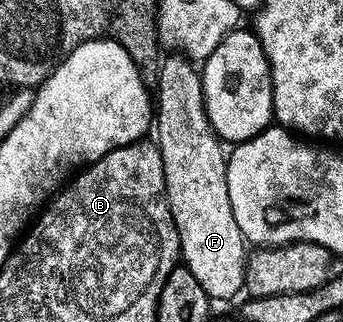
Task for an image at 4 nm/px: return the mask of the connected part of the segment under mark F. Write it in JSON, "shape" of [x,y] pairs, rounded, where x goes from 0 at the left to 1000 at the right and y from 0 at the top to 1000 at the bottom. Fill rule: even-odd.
{"shape":[[[501,171],[496,177],[501,180],[481,180],[469,199],[464,258],[449,295],[449,419],[455,407],[449,432],[472,475],[472,512],[484,537],[484,599],[490,602],[496,661],[507,674],[507,699],[519,711],[531,817],[534,826],[554,835],[554,848],[566,848],[566,860],[577,860],[577,873],[589,873],[589,898],[601,898],[609,929],[621,935],[676,929],[697,904],[703,910],[714,901],[717,745],[711,727],[694,711],[694,686],[682,686],[682,649],[671,649],[671,587],[659,587],[659,525],[665,522],[659,469],[650,469],[656,460],[647,453],[644,435],[633,432],[630,413],[618,404],[612,376],[595,348],[595,280],[586,273],[580,217],[574,211],[569,217],[560,208],[566,202],[539,174]]]}

